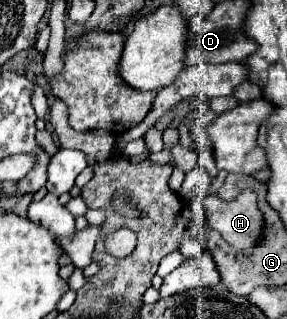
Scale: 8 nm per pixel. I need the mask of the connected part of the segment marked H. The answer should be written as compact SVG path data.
M243 190L233 202L223 202L217 196L203 200L205 218L221 238L235 248L249 248L261 238L263 218L257 208L257 196L253 190Z

